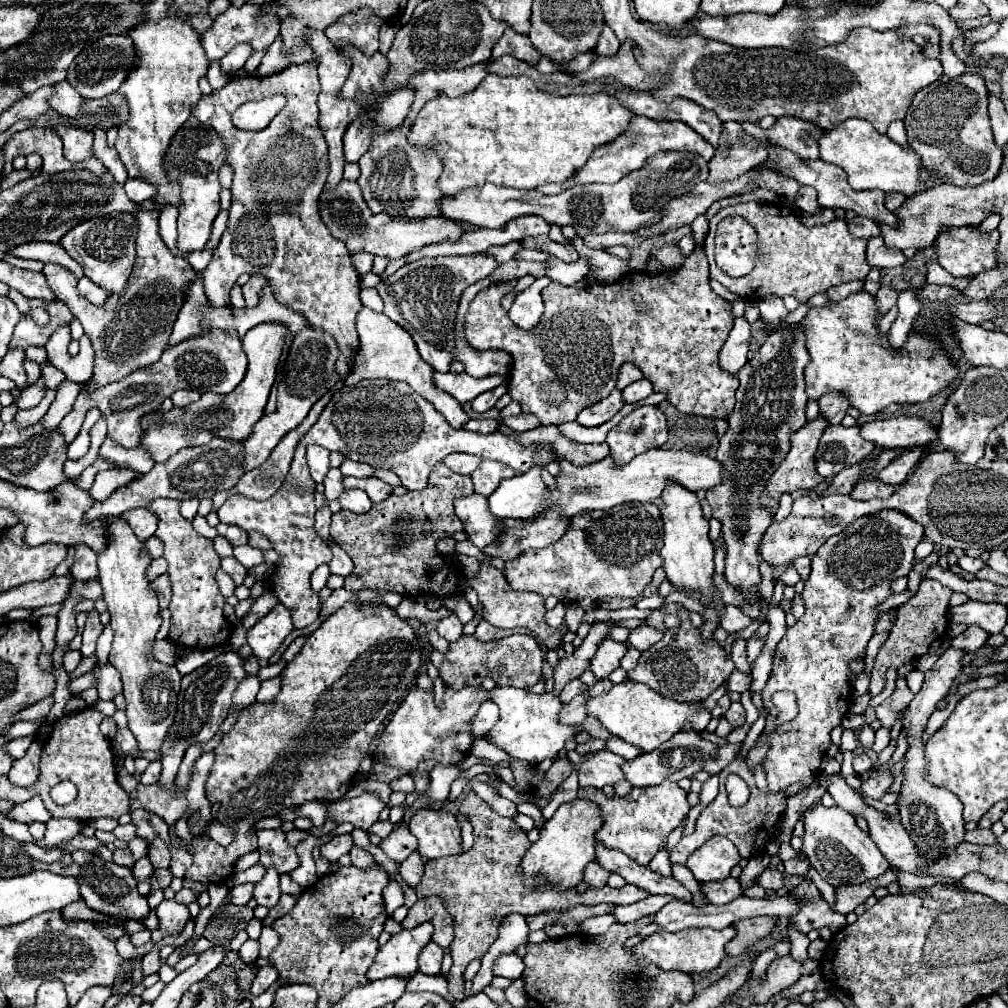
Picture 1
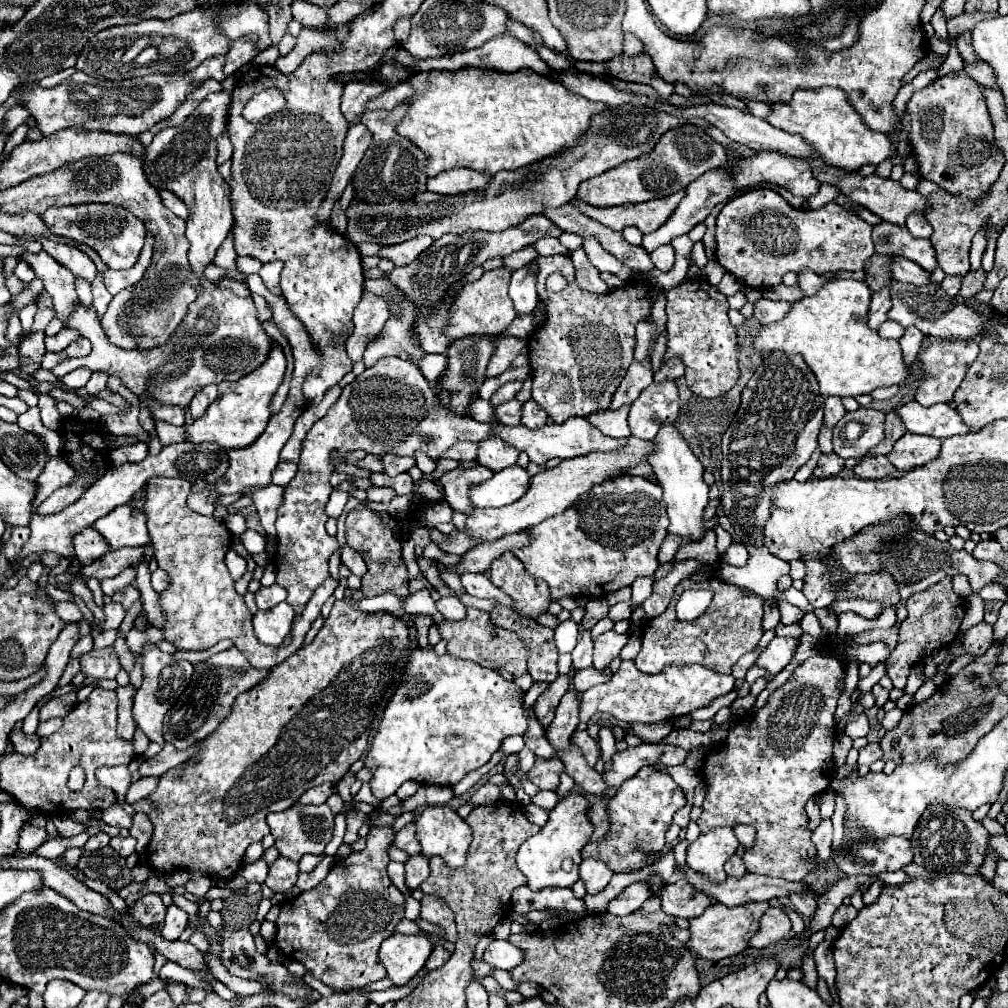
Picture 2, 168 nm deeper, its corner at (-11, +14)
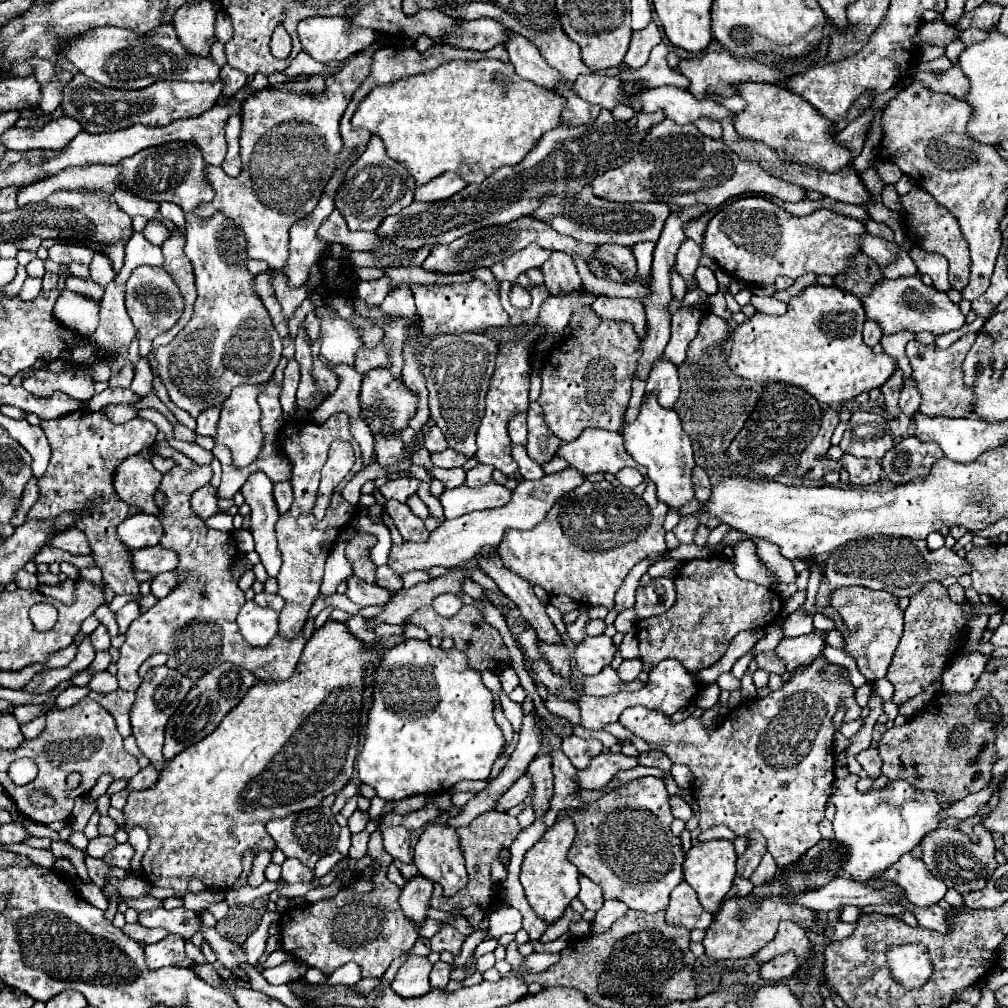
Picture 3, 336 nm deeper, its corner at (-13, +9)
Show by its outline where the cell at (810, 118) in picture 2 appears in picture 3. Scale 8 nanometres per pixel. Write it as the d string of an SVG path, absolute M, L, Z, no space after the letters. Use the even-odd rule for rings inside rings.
M737 83L735 91L745 99L745 109L739 111L735 119L735 131L741 139L759 141L771 147L785 163L801 163L825 171L837 171L849 165L849 151L833 143L833 135L829 133L833 123L801 95L769 83Z

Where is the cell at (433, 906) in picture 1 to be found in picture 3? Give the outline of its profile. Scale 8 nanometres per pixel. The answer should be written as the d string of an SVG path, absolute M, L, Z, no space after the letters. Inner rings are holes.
M445 925L437 935L431 937L431 949L433 949L435 953L449 951L449 953L453 953L453 955L459 955L463 941L465 941L465 935L461 935L455 927Z

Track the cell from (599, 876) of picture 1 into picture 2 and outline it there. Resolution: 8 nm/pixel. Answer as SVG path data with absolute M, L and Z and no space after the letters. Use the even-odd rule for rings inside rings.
M585 858L581 862L579 874L581 874L581 880L585 882L589 894L601 892L609 884L609 880L613 876L613 872L609 870L609 866L605 866L605 862L601 862L597 858Z

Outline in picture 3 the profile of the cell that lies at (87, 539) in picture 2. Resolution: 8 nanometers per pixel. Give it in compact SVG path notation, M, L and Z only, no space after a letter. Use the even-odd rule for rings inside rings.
M71 527L67 531L57 531L51 537L51 543L47 543L47 545L63 549L63 551L69 551L73 555L91 555L91 547L89 547L87 537L75 527Z

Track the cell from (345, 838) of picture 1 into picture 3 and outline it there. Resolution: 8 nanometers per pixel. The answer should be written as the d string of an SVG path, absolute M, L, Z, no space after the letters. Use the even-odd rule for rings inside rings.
M355 811L351 817L349 817L349 829L351 833L361 833L369 823L369 813L365 811Z

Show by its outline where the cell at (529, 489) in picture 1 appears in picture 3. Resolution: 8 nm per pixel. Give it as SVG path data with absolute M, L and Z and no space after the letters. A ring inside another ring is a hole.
M495 481L483 485L483 487L455 487L455 489L445 489L439 495L439 501L443 505L443 515L445 519L455 519L471 511L479 509L493 509L493 507L503 507L511 499L511 491L505 485L499 485Z

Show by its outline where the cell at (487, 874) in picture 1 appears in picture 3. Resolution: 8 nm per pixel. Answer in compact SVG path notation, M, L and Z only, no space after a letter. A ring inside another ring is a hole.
M487 811L483 815L479 815L477 819L473 819L471 827L463 827L463 829L457 829L457 835L460 839L460 846L463 851L465 859L466 869L469 875L469 883L467 887L463 887L461 891L457 891L453 897L445 897L441 893L441 887L435 885L435 891L433 891L433 899L431 899L431 905L439 911L453 911L457 907L463 909L463 915L465 917L471 917L473 913L477 911L495 911L499 907L499 903L495 903L495 895L497 895L497 889L495 889L495 883L491 881L491 873L489 873L489 865L491 861L499 859L499 851L503 847L509 847L513 843L513 839L517 837L517 833L521 831L519 823L515 817L511 817L509 813L497 813L497 811Z

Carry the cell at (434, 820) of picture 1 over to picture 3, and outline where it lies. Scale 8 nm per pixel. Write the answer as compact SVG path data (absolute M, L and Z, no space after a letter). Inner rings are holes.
M431 823L431 825L425 827L425 833L419 837L415 851L413 851L413 863L417 865L419 875L423 875L425 879L439 883L443 887L445 897L455 895L459 889L463 889L463 885L467 885L469 877L467 877L467 871L465 871L461 849L459 849L459 837L447 825Z

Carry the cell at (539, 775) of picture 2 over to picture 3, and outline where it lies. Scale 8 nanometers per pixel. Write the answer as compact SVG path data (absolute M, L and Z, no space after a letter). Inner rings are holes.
M523 775L517 783L513 783L513 787L511 789L507 789L501 797L499 797L499 801L495 803L495 811L501 811L501 813L507 813L511 807L515 807L515 805L521 805L525 799L527 799L527 795L531 793L531 775Z

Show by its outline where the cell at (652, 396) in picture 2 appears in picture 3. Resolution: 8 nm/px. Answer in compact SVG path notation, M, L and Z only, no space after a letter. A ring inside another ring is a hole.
M659 357L653 365L653 371L647 377L647 395L657 393L657 399L663 407L673 407L677 397L679 397L679 377L677 377L677 367Z

